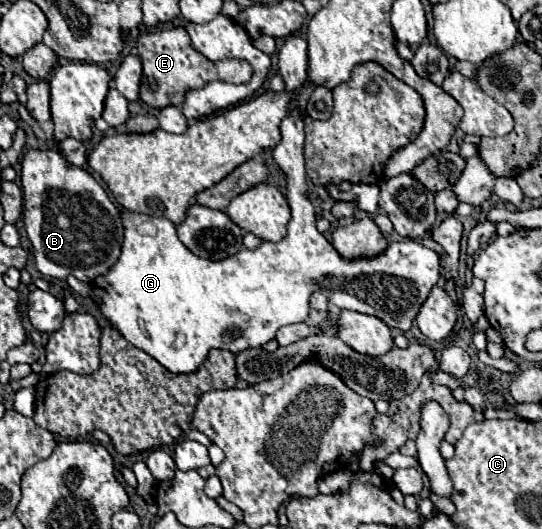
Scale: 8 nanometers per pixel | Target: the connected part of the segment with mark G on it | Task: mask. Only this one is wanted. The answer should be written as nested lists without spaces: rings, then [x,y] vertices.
[[[300,36],[286,38],[284,46],[278,52],[280,76],[286,84],[286,92],[292,96],[288,114],[280,124],[282,140],[274,148],[274,160],[286,174],[288,182],[288,206],[292,210],[292,220],[288,226],[288,236],[280,242],[262,242],[256,250],[242,248],[238,254],[224,260],[208,260],[192,254],[176,236],[176,226],[168,218],[152,218],[146,214],[134,214],[124,210],[124,242],[122,254],[118,262],[108,270],[108,274],[100,274],[100,278],[92,280],[92,296],[98,298],[96,306],[104,320],[112,324],[130,344],[144,350],[152,358],[156,358],[168,372],[172,374],[192,374],[200,370],[208,352],[214,348],[228,350],[232,354],[262,348],[266,342],[274,340],[276,332],[284,324],[306,322],[310,316],[308,298],[314,290],[322,290],[326,298],[338,306],[340,310],[354,310],[362,314],[378,316],[390,328],[400,328],[406,332],[418,314],[418,308],[426,300],[430,288],[440,278],[440,258],[434,250],[418,244],[418,240],[402,240],[398,244],[390,244],[386,252],[378,258],[360,258],[360,260],[344,260],[334,250],[334,246],[316,230],[316,216],[310,200],[306,198],[306,170],[304,170],[304,122],[298,106],[300,92],[308,80],[308,44]]]

